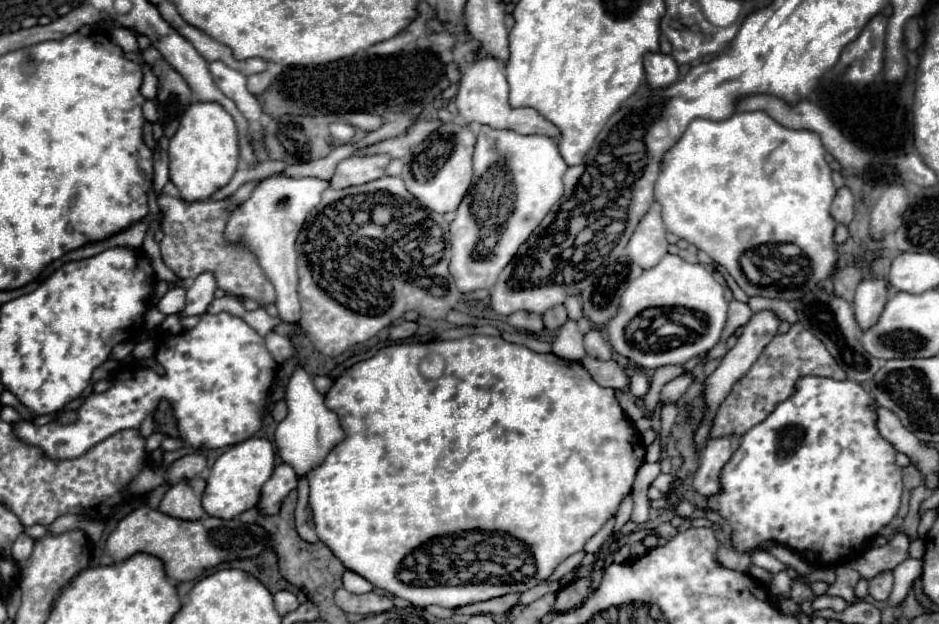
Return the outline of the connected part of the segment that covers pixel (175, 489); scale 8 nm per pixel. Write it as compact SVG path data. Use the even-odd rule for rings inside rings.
M200 476L180 480L164 494L158 510L182 520L202 518L204 516L204 508L202 508L204 486L206 486L206 480Z

